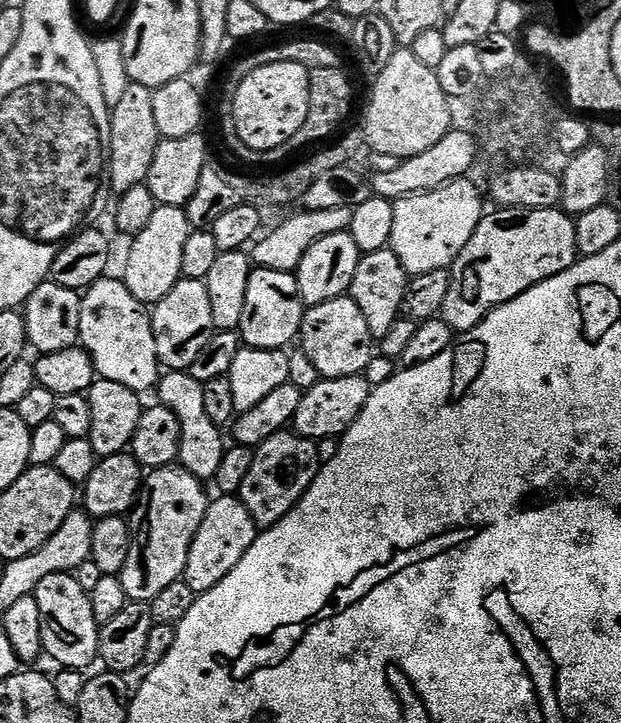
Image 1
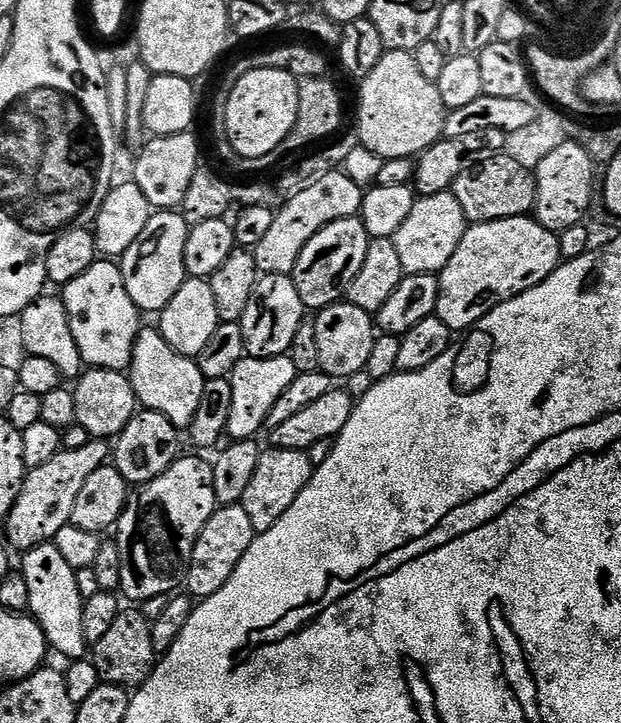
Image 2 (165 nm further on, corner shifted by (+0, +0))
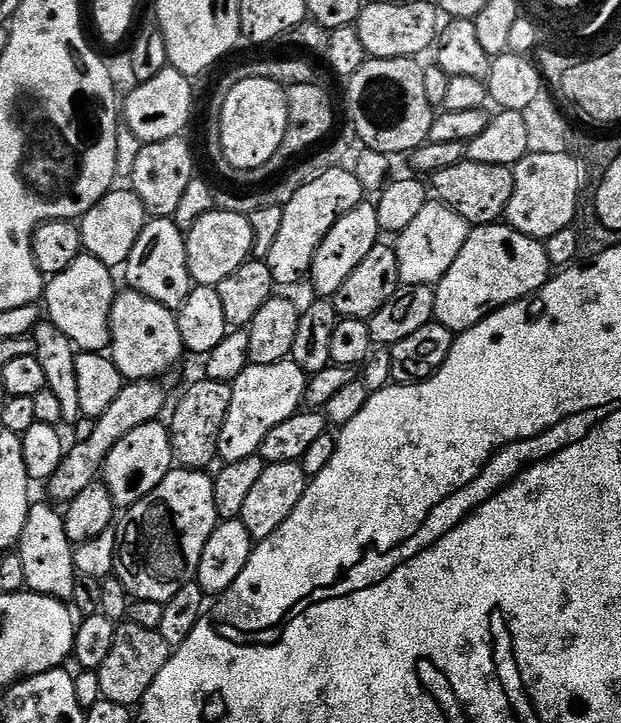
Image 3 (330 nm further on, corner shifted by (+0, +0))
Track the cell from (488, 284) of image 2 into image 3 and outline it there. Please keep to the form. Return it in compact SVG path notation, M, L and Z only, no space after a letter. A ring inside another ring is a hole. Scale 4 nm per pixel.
M506 222L482 224L469 231L454 266L435 285L435 323L459 334L492 312L540 291L550 279L548 255L541 241L514 230Z

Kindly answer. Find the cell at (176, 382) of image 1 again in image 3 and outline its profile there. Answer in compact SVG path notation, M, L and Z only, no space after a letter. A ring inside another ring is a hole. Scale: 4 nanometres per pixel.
M124 290L117 295L112 313L110 314L110 330L112 331L112 343L110 355L112 361L118 366L125 381L156 380L163 372L168 372L180 360L180 355L185 355L186 349L182 342L182 334L178 334L178 322L176 312L173 309L162 306L150 298L146 298L140 292Z

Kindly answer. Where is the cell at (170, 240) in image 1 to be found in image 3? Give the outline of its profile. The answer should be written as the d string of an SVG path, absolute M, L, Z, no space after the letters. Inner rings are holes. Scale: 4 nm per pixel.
M149 219L144 225L138 242L134 242L134 250L130 250L130 258L126 265L127 287L162 306L179 310L194 287L192 275L188 273L185 239L185 233L176 224L175 219Z

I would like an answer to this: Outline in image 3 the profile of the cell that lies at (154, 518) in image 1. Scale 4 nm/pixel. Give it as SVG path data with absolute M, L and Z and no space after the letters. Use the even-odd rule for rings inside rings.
M173 467L146 498L123 513L118 524L115 575L129 597L165 604L182 586L193 583L202 550L216 529L214 480L204 470Z

